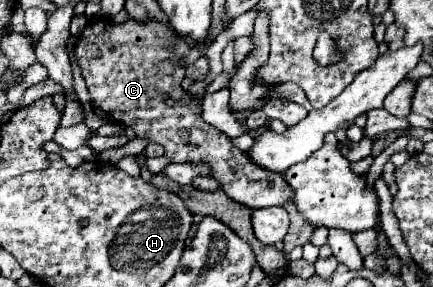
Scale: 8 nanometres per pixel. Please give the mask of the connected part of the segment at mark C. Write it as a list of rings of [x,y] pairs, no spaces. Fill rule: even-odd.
[[[98,19],[82,31],[74,57],[80,65],[92,103],[100,107],[110,121],[134,127],[138,137],[148,137],[150,141],[160,143],[172,163],[194,161],[210,165],[212,175],[224,193],[250,209],[274,207],[292,201],[294,191],[282,175],[254,165],[240,149],[236,149],[228,135],[200,119],[202,109],[198,101],[188,105],[178,103],[174,107],[164,103],[168,97],[176,101],[182,99],[180,83],[186,75],[186,67],[178,65],[178,61],[186,51],[190,51],[186,41],[178,39],[168,25],[162,25],[156,19],[148,23],[128,19],[120,25],[110,19]],[[98,55],[102,55],[102,59],[96,59]]]

